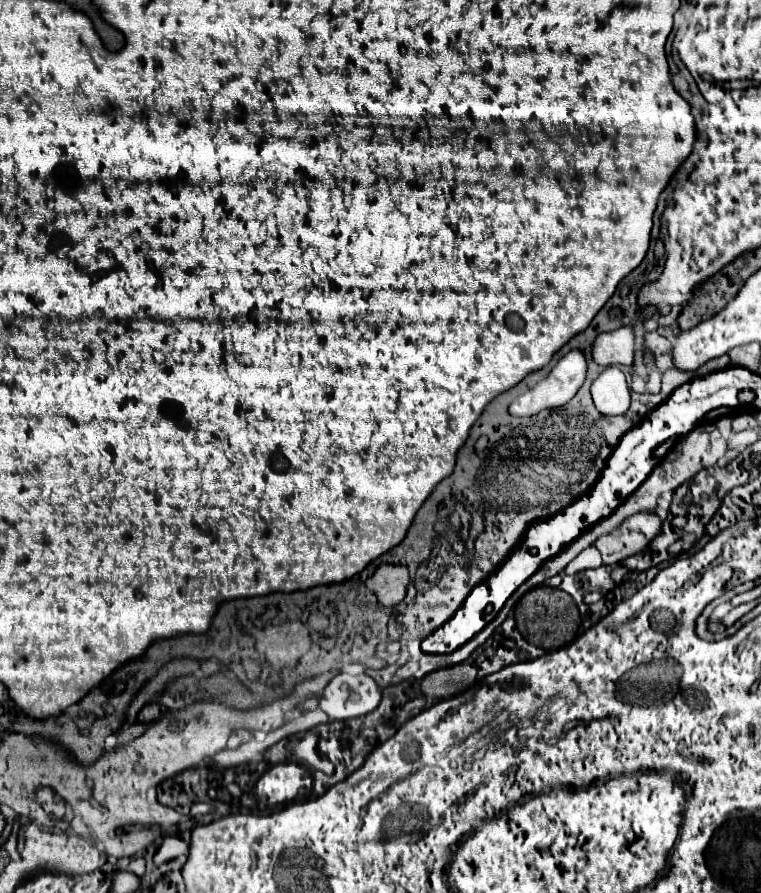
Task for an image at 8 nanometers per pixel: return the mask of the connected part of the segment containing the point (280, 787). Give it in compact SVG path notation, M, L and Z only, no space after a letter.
M286 762L272 766L256 782L256 798L266 806L294 802L300 788L312 786L312 774L300 764Z

